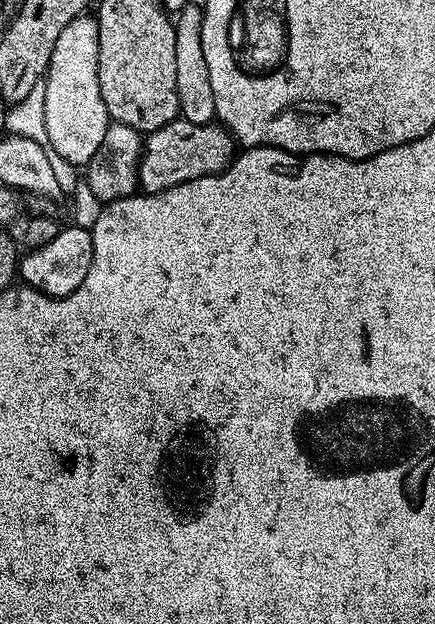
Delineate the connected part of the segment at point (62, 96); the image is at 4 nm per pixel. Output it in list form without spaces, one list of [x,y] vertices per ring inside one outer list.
[[[82,15],[62,30],[51,55],[43,87],[46,90],[45,119],[48,144],[71,164],[78,168],[86,166],[101,146],[106,130],[112,123],[98,84],[98,30],[95,17]]]

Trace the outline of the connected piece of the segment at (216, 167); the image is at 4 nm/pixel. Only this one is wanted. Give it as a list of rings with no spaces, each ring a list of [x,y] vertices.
[[[181,118],[171,120],[166,126],[147,133],[146,139],[143,141],[140,153],[139,187],[145,193],[151,194],[162,190],[170,190],[174,186],[178,186],[182,182],[190,182],[194,178],[213,176],[215,172],[223,172],[232,163],[237,152],[238,145],[233,140],[232,133],[219,123],[195,125],[194,122],[188,122]]]

